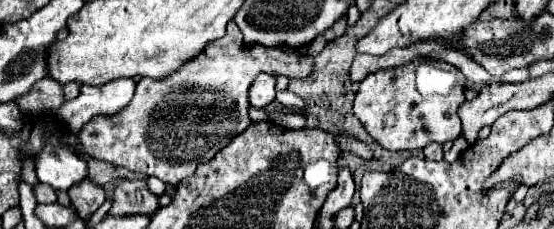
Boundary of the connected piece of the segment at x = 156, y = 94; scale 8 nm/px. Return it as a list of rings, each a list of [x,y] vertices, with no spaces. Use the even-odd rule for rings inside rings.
[[[231,20],[225,36],[209,42],[187,66],[163,80],[141,78],[133,100],[121,112],[91,118],[79,134],[81,150],[91,158],[177,184],[249,126],[247,90],[259,72],[303,78],[309,74],[311,62],[313,58],[307,54],[283,54],[269,46],[247,46],[241,30]],[[189,94],[195,94],[195,98],[189,98]],[[163,114],[173,116],[173,122],[157,122],[157,116]]]

